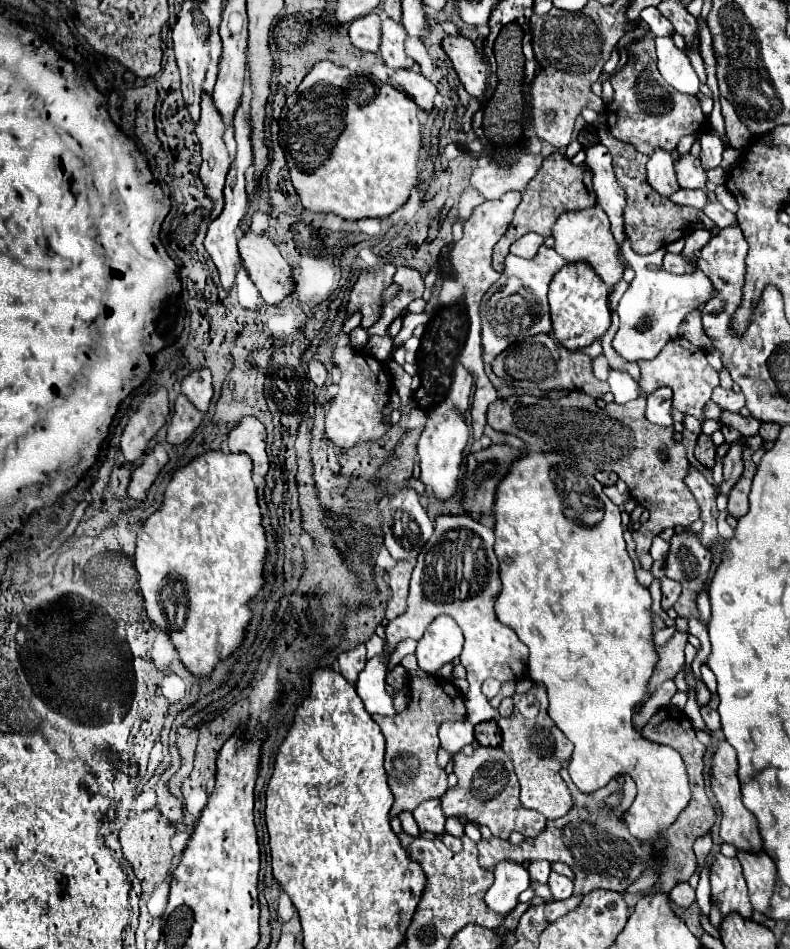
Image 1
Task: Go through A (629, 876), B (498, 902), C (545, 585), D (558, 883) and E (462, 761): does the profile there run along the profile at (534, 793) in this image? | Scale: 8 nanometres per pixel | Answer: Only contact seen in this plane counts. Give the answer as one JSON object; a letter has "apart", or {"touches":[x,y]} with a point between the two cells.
{"A":{"touches":[566,812]},"B":"apart","C":{"touches":[553,720]},"D":"apart","E":{"touches":[519,785]}}

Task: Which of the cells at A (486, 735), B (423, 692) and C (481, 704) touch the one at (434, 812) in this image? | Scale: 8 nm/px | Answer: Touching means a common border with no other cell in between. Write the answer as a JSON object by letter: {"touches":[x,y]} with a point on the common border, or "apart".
{"A":"apart","B":{"touches":[423,801]},"C":"apart"}

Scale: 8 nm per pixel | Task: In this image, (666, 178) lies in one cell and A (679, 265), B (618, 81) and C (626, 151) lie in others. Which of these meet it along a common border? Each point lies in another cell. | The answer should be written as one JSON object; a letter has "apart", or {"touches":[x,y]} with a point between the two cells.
{"A":"apart","B":{"touches":[660,148]},"C":{"touches":[651,185]}}

